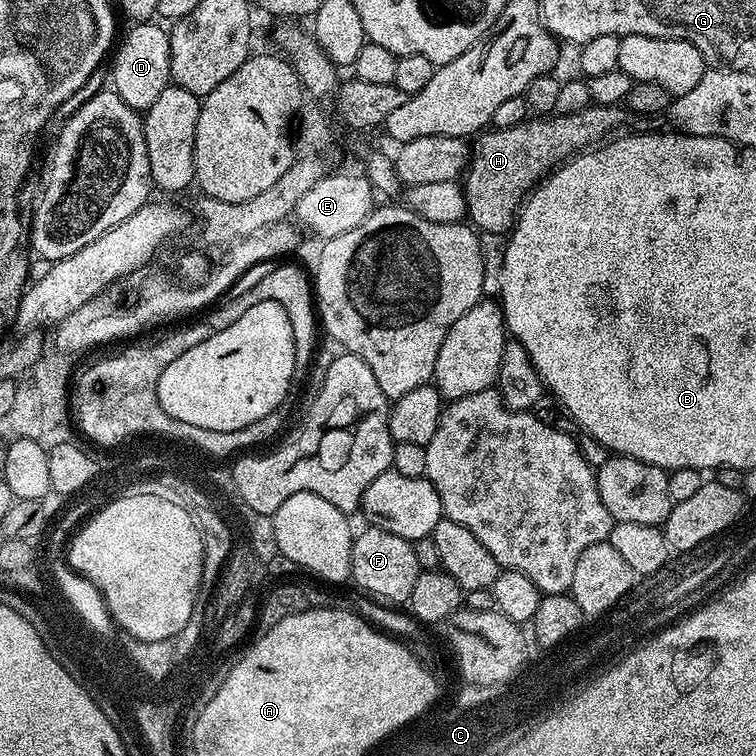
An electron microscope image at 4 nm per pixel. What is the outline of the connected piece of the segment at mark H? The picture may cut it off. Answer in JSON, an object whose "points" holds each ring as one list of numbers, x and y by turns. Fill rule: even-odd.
{"points":[[591,103,570,114,544,114,524,120,518,126,485,130,471,145,470,159,462,177,467,219,481,233,503,237,511,232,520,205,528,199,529,192,565,160,572,159,577,152,587,152,617,134,663,132,665,128,663,115,647,116,618,104]]}

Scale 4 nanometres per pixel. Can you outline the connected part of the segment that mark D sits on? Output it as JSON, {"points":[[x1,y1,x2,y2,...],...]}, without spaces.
{"points":[[136,22,124,36,124,41,115,49,112,60,111,87,126,102,126,106,137,110,146,110,154,106,158,94,170,86,170,38,165,29,160,29,156,22]]}

